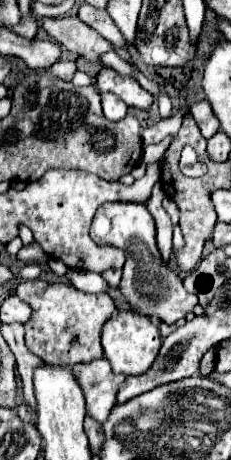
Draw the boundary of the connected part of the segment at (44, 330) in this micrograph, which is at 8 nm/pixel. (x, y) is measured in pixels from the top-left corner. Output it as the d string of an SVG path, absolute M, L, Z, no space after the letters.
M42 279L22 281L16 289L16 295L32 307L32 317L24 329L26 347L34 355L58 367L90 363L104 355L100 343L102 327L116 309L110 295L90 295L74 289L68 283L48 283Z

